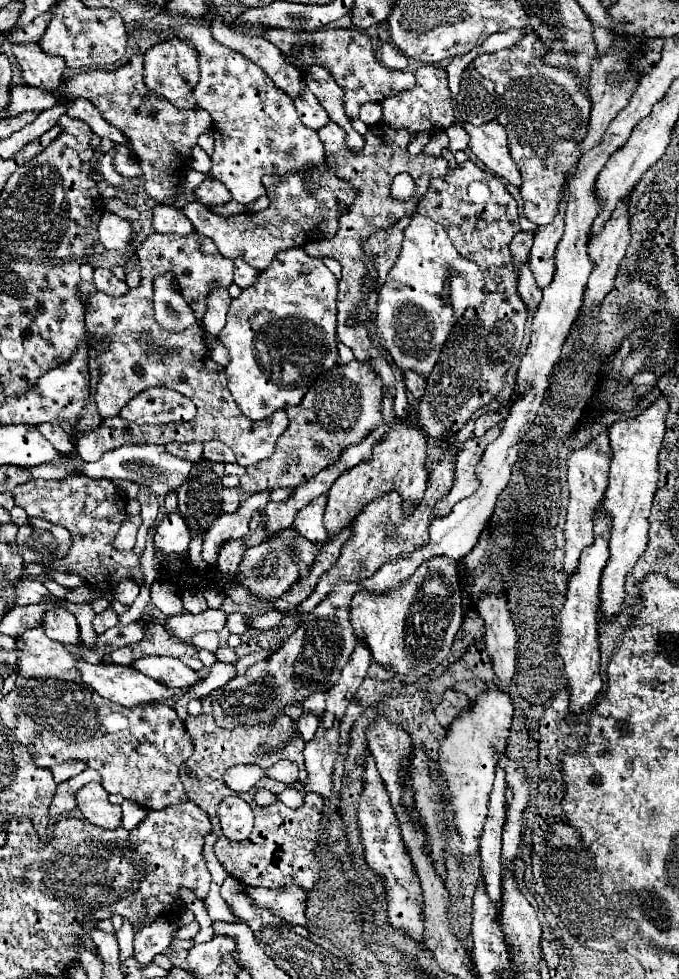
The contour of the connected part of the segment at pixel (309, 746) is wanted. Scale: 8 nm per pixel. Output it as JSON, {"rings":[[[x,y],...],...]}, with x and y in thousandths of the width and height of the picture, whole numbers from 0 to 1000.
{"rings":[[[470,731],[470,744],[464,754],[449,758],[446,772],[455,795],[449,797],[449,809],[467,809],[470,813],[487,813],[487,789],[499,766],[499,740],[496,744],[479,744],[476,731]]]}

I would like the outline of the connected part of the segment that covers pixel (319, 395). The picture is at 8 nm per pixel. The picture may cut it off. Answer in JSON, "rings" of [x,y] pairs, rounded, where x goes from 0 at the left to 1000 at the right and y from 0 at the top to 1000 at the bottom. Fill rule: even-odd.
{"rings":[[[532,368],[493,372],[473,384],[470,390],[458,392],[443,413],[420,417],[426,437],[408,447],[402,466],[364,478],[355,486],[352,498],[370,505],[405,498],[434,498],[490,474],[490,470],[496,470],[514,454],[532,454],[549,437],[564,435],[561,388],[555,388],[555,380],[546,376],[549,372],[532,372]]]}

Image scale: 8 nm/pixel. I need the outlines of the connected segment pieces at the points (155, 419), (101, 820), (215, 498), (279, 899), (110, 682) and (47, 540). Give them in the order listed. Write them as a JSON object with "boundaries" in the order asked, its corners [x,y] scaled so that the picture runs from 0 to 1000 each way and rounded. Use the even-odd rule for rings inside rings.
{"boundaries":[[[[219,396],[181,417],[181,427],[202,433],[249,433],[287,425],[287,413],[249,396]]],[[[131,799],[119,803],[116,809],[110,811],[116,827],[134,842],[166,848],[178,844],[178,825],[166,823],[158,817],[158,813],[161,811],[155,809],[155,805],[143,799]]],[[[296,468],[293,472],[284,474],[284,482],[278,482],[278,490],[272,490],[272,494],[267,494],[267,501],[261,501],[264,507],[264,521],[270,525],[270,529],[275,531],[281,541],[305,541],[314,531],[325,525],[325,509],[323,503],[328,501],[325,488],[331,486],[331,474],[328,472],[314,472],[305,468]]],[[[364,905],[361,915],[367,915],[376,921],[376,925],[399,930],[426,944],[449,944],[452,911],[446,907],[426,905],[426,909],[390,909]]],[[[113,674],[113,682],[116,682],[125,699],[131,699],[149,713],[155,713],[161,717],[172,717],[187,723],[205,721],[211,717],[249,717],[255,711],[261,711],[267,707],[267,705],[243,703],[243,701],[231,699],[231,695],[222,695],[219,691],[199,684],[196,680],[181,680],[181,678],[169,678],[169,676],[149,676],[149,678],[137,680],[137,678],[128,678],[125,674]]],[[[43,529],[28,537],[25,562],[37,574],[75,574],[93,570],[105,560],[105,545],[96,537],[69,533],[63,529]]]]}

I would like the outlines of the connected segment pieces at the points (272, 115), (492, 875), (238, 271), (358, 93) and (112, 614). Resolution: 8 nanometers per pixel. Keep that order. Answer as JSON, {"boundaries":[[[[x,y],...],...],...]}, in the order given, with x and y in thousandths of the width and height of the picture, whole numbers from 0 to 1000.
{"boundaries":[[[[267,25],[243,31],[228,31],[231,37],[243,35],[246,41],[278,41],[293,57],[296,80],[284,90],[290,110],[299,110],[314,121],[317,155],[314,182],[328,186],[343,204],[370,208],[381,200],[393,198],[387,192],[387,180],[423,180],[443,176],[452,170],[476,170],[482,165],[479,149],[464,133],[449,131],[437,118],[432,102],[411,92],[396,78],[358,55],[323,45],[311,29],[302,25]]],[[[732,784],[732,795],[720,811],[717,838],[708,852],[708,895],[714,911],[729,927],[738,923],[738,846],[744,842],[744,787]]],[[[346,266],[346,280],[343,280],[343,288],[352,292],[352,294],[367,294],[376,286],[378,286],[381,278],[376,274],[370,274],[364,268],[358,266]]],[[[493,29],[493,31],[473,31],[473,33],[432,33],[430,31],[396,30],[386,35],[386,38],[402,43],[432,65],[440,69],[455,69],[461,65],[479,69],[487,74],[487,78],[496,82],[496,86],[505,90],[505,106],[514,123],[526,123],[529,108],[549,102],[561,104],[570,98],[582,98],[594,92],[608,90],[611,78],[573,72],[567,69],[549,53],[546,39],[526,29]]],[[[162,620],[155,624],[141,627],[137,633],[137,640],[143,648],[150,648],[155,644],[165,641],[174,636],[174,628],[171,625]]]]}

